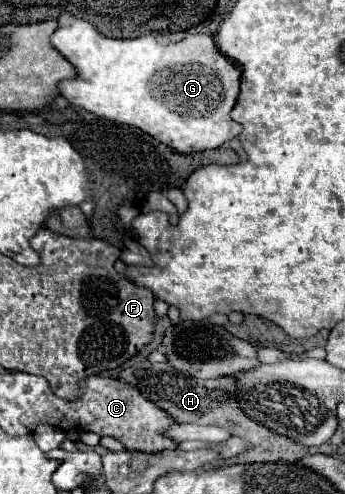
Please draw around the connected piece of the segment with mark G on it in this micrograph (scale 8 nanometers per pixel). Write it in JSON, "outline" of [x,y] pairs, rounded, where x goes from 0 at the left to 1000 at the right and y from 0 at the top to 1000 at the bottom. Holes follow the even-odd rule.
{"outline":[[[220,38],[209,51],[162,59],[145,91],[220,140],[214,160],[168,168],[168,188],[214,217],[243,217],[330,249],[400,257],[522,310],[632,302],[701,265],[667,241],[667,225],[690,200],[696,140],[632,103],[614,71],[562,67],[522,87],[464,91],[441,71],[319,79],[284,67],[255,43]],[[557,111],[591,132],[499,132],[545,128]]]}

